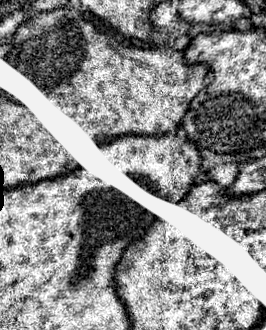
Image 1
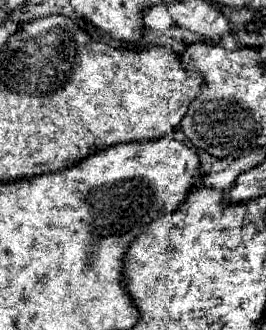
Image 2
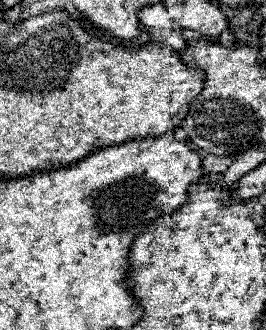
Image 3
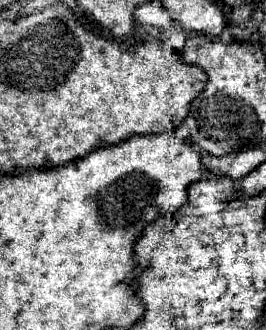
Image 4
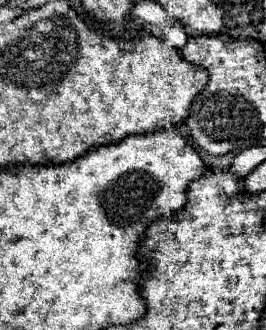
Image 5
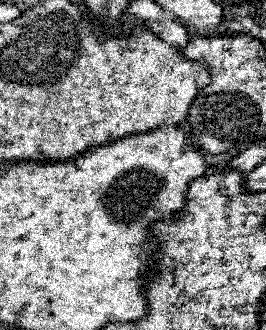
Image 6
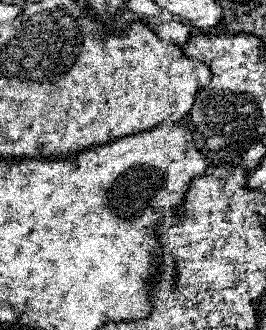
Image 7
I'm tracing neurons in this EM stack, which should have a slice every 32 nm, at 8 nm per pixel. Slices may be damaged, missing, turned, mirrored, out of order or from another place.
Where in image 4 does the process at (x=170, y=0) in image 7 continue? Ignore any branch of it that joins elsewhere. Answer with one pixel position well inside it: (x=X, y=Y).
(x=197, y=14)

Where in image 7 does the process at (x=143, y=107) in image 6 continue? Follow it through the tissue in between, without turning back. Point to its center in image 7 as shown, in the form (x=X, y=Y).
(x=55, y=85)

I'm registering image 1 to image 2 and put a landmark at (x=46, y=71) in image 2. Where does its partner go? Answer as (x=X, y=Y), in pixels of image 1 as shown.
(x=53, y=61)

